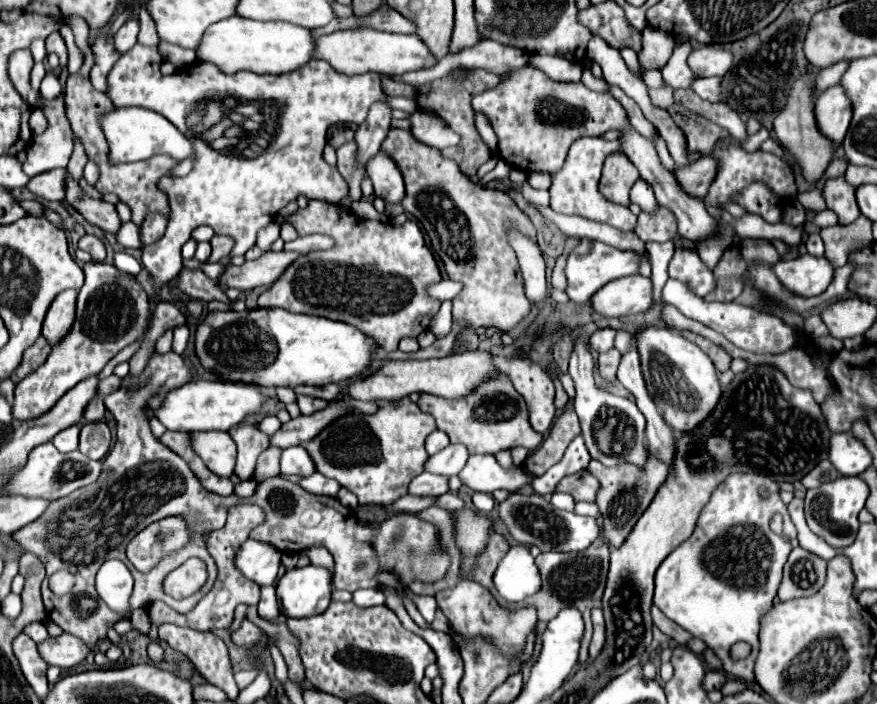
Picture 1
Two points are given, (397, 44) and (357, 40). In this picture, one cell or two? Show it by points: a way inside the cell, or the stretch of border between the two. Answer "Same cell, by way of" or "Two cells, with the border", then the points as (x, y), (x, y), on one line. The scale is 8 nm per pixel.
Same cell, by way of (376, 37)

